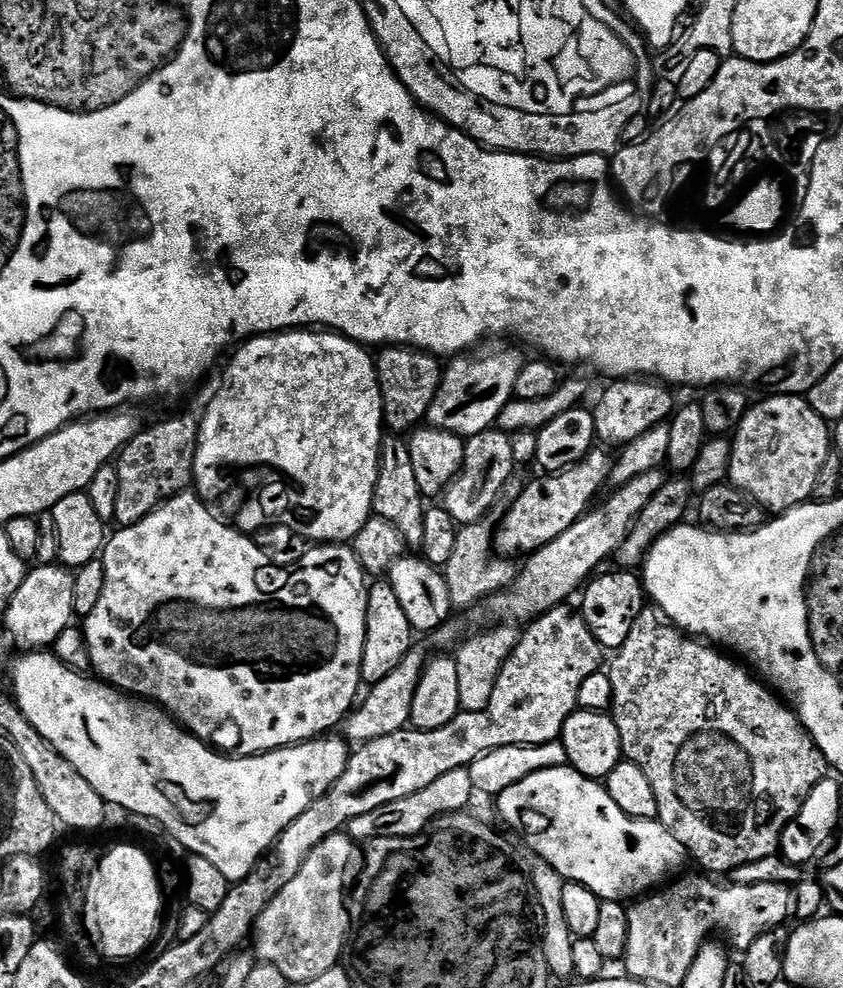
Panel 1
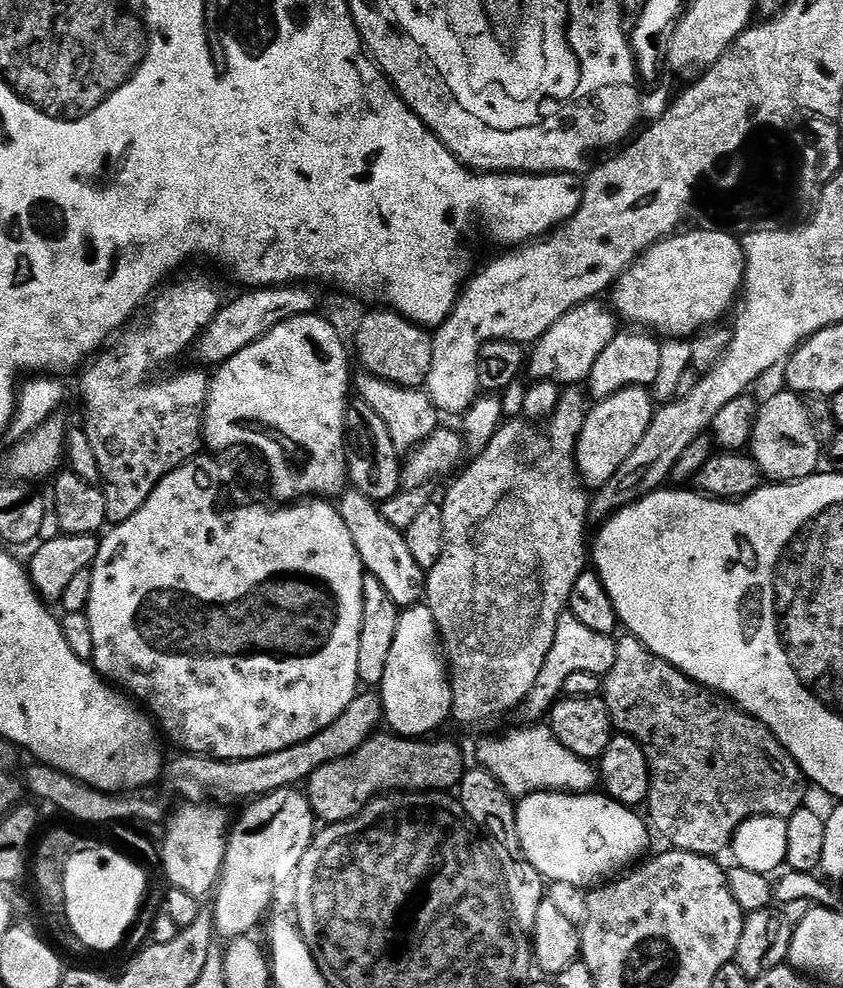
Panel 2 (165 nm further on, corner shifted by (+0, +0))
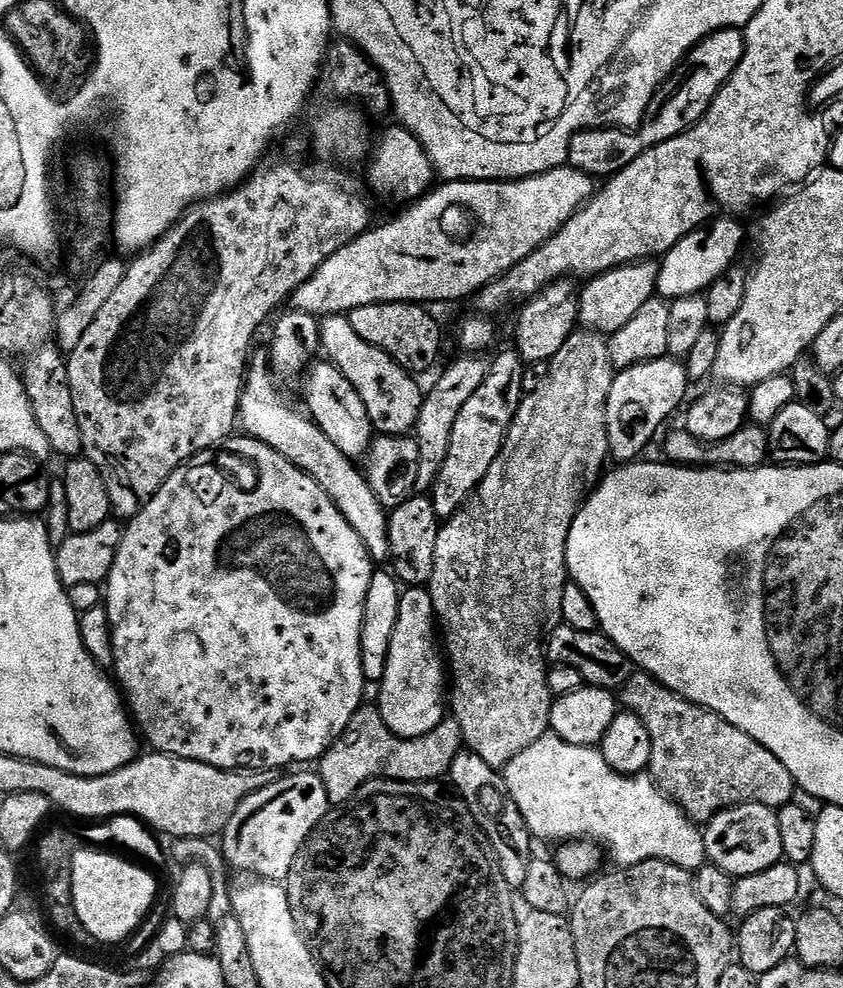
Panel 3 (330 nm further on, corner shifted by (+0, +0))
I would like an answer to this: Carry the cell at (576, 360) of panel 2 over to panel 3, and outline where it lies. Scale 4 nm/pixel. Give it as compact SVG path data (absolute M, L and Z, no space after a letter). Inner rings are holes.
M637 262L625 264L622 268L612 268L600 276L593 276L579 293L580 319L579 323L587 331L611 334L622 330L646 302L650 302L657 295L656 279L660 273L659 267L652 262Z

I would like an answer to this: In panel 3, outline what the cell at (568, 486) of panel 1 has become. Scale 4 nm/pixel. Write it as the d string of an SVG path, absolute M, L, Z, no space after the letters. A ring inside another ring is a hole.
M679 359L651 360L617 371L606 408L609 457L620 466L639 461L656 431L679 410L688 387L688 369Z

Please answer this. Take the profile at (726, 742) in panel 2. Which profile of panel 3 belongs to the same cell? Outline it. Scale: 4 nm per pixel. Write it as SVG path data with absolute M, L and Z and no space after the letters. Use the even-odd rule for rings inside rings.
M639 670L633 671L632 677L619 689L618 700L627 711L633 712L644 723L650 734L652 779L660 791L669 796L697 824L707 825L718 813L736 804L761 804L779 810L792 803L792 795L797 786L790 770L786 770L786 766L782 766L782 762L778 762L778 758L774 758L774 754L770 754L766 746L750 738L750 734L738 730L738 726L726 722L718 714L691 704L686 697L671 692L659 680Z

